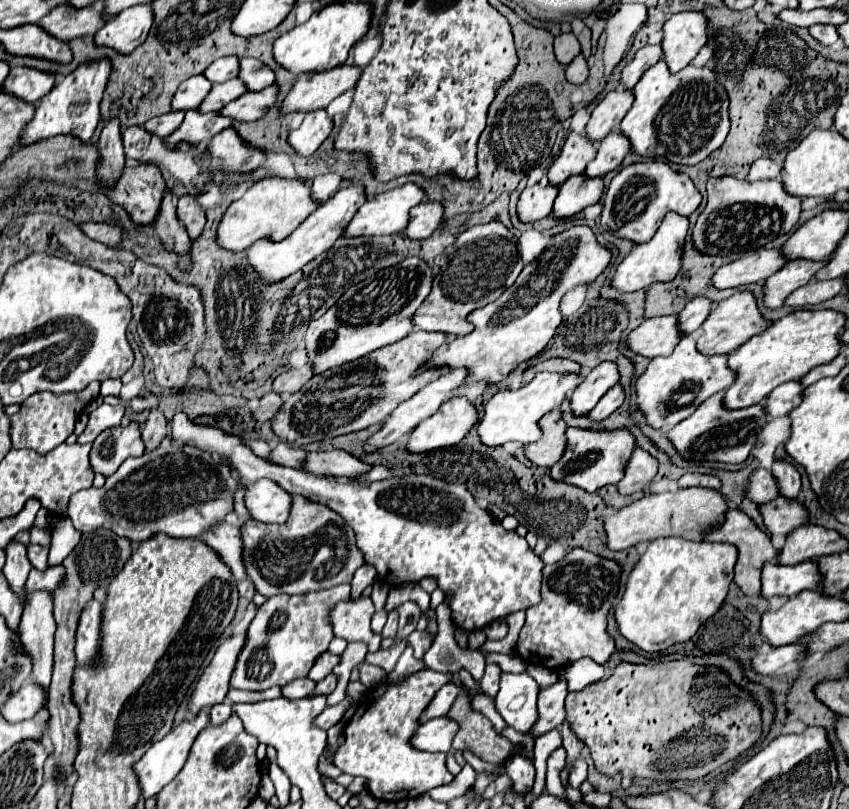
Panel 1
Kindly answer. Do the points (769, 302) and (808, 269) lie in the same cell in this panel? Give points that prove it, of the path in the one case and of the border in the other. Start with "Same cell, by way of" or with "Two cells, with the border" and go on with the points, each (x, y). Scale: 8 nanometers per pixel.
Same cell, by way of (783, 278)

